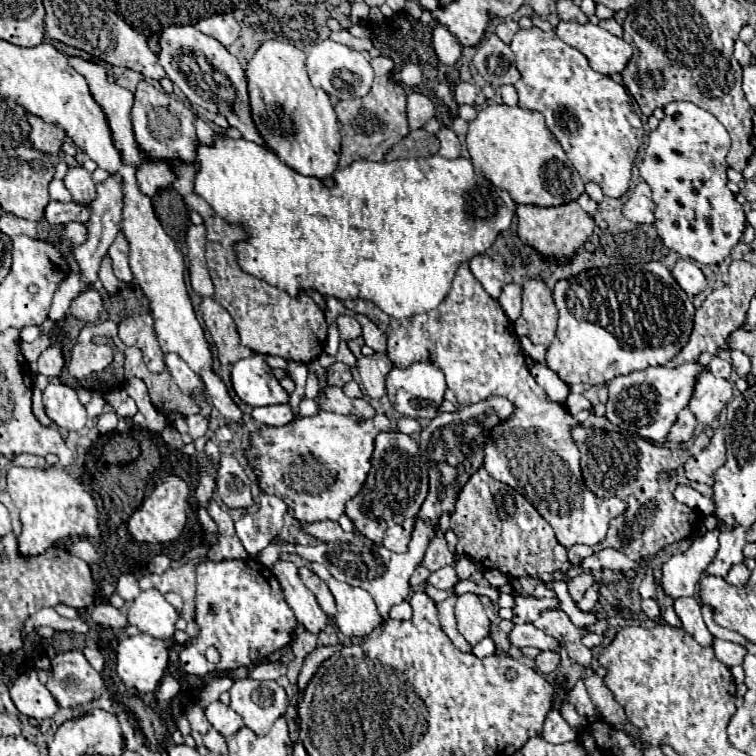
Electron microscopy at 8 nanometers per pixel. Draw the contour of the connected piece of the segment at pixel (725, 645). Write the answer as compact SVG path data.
M713 639L713 649L715 649L715 655L719 661L723 661L727 667L733 667L733 665L741 665L743 663L743 657L745 657L745 649L737 643L731 643L731 641L721 641L721 639Z

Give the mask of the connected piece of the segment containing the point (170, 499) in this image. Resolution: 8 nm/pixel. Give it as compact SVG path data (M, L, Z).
M169 475L131 515L129 519L131 535L137 541L147 541L147 543L165 543L165 541L177 539L187 521L187 505L189 505L187 499L189 499L187 483L181 481L181 478L176 475Z

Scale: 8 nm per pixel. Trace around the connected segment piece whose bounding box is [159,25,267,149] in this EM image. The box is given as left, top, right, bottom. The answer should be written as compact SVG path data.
M179 25L179 27L167 27L167 29L163 29L163 33L161 33L161 39L159 39L159 45L161 45L161 53L159 53L159 63L163 65L163 69L165 69L165 73L167 73L167 77L185 93L185 97L189 99L189 103L193 105L193 103L197 103L197 105L201 105L203 109L219 109L219 113L229 121L229 125L231 127L235 127L235 129L239 129L241 131L241 137L243 139L247 139L247 141L255 141L257 145L263 145L265 149L267 149L267 145L265 145L265 139L263 139L263 135L257 131L257 127L255 127L255 121L253 121L253 117L251 117L251 105L249 105L249 91L247 91L247 77L245 77L245 71L243 71L243 67L241 67L241 63L239 63L239 59L237 57L233 57L217 39L213 39L213 37L209 37L209 35L205 35L205 33L201 33L201 31L197 31L193 25Z

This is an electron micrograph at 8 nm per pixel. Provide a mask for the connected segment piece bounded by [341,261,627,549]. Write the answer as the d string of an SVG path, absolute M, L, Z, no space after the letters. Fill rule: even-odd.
M467 261L457 269L451 291L443 303L419 317L395 319L363 299L347 299L341 303L351 311L369 317L385 331L387 355L395 367L407 369L419 361L439 367L447 387L457 397L459 411L493 395L507 397L515 405L515 411L509 419L503 419L493 427L485 441L483 467L487 473L521 493L553 527L557 541L565 549L571 549L577 543L597 545L605 539L611 519L623 515L627 503L619 497L599 499L585 487L579 467L579 449L571 437L571 431L579 421L565 405L549 401L545 389L537 385L527 369L525 353L513 323L505 317L499 301L475 281ZM431 353L435 353L435 359L429 357Z

